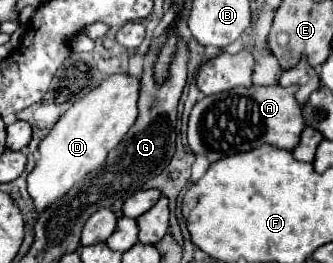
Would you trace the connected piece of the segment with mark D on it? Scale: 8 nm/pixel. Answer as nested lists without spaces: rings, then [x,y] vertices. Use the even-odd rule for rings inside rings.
[[[113,75],[105,79],[97,89],[87,93],[87,97],[79,99],[47,133],[47,137],[39,143],[39,157],[35,169],[27,175],[27,191],[35,203],[37,213],[43,213],[51,203],[61,199],[71,187],[81,183],[91,171],[99,169],[111,149],[125,137],[127,129],[135,123],[137,117],[137,99],[139,99],[139,81],[129,75]]]

